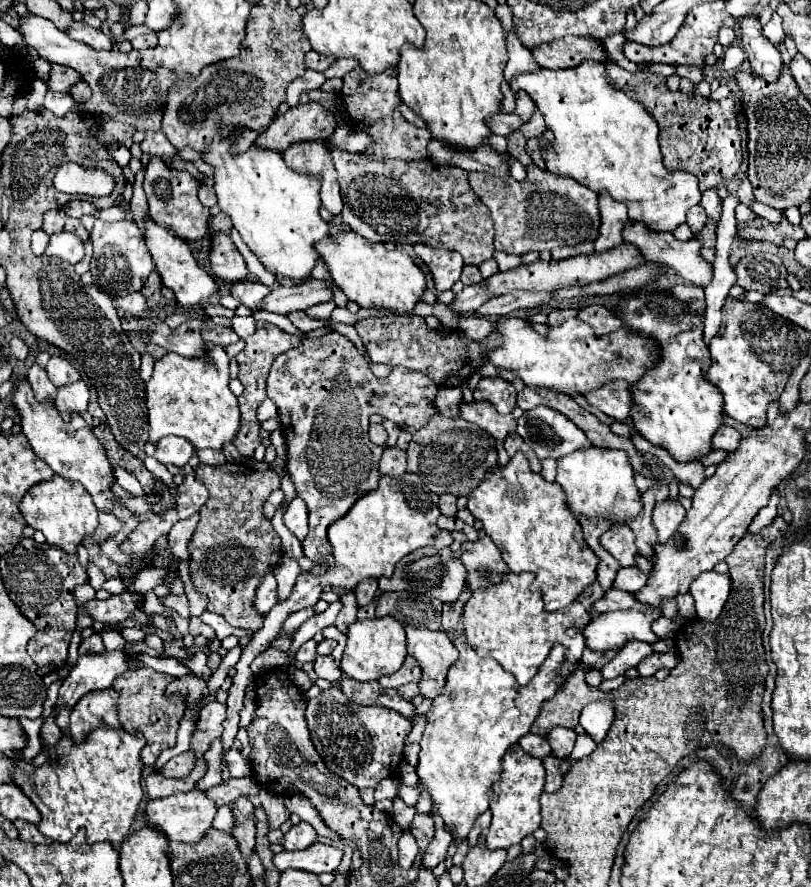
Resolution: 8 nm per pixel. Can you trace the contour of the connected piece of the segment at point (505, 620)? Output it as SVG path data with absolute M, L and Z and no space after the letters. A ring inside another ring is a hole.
M509 573L503 577L503 583L483 591L473 591L471 599L463 607L463 627L467 643L481 657L497 659L505 671L515 675L519 685L527 685L533 679L537 667L541 667L541 663L555 645L563 645L565 649L569 649L567 651L569 663L581 661L581 653L585 647L581 631L589 623L589 615L579 601L571 603L565 609L547 613L543 609L541 595L529 589L531 581L533 573L521 573L521 575ZM567 629L575 629L577 633L569 637Z

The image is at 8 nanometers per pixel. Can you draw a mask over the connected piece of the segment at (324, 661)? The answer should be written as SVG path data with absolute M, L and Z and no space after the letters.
M331 655L317 657L317 659L315 659L315 673L317 673L317 677L327 679L327 681L331 681L331 683L341 679L341 671L339 671L339 667L333 663L333 657L331 657Z

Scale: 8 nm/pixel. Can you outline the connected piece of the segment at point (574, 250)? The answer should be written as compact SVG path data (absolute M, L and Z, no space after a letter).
M587 243L587 245L577 245L577 247L559 247L559 249L553 249L551 251L551 259L553 261L569 259L569 257L577 257L581 253L593 253L593 245Z

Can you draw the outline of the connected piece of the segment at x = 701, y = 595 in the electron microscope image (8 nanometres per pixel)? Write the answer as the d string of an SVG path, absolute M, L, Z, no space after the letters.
M717 571L701 573L691 583L689 593L695 599L695 609L701 619L715 621L721 615L721 611L729 599L729 593L731 593L729 583L731 583L729 575L721 575Z

